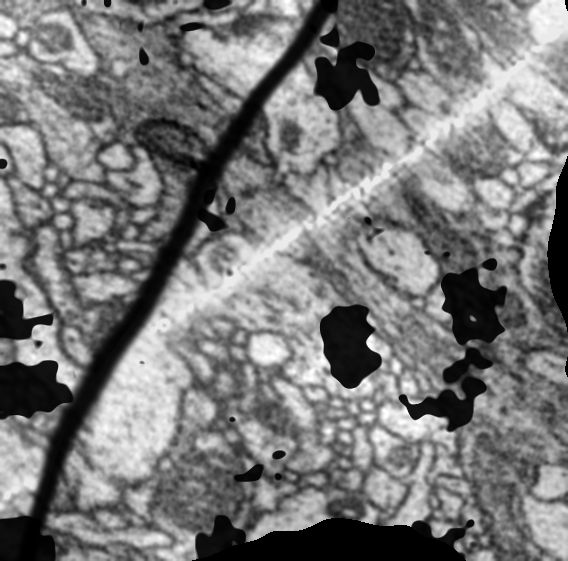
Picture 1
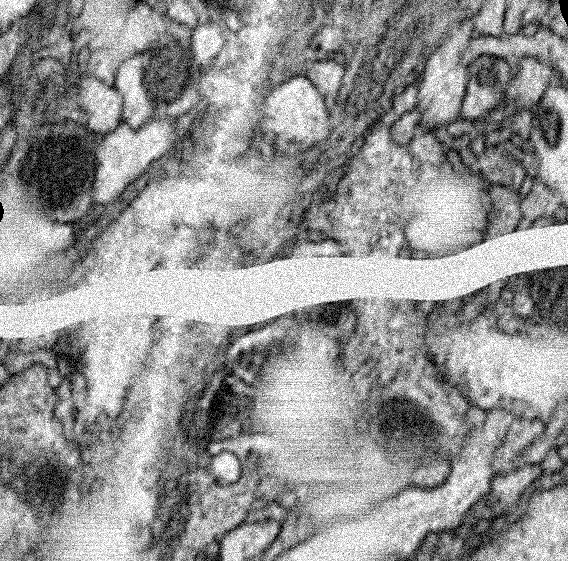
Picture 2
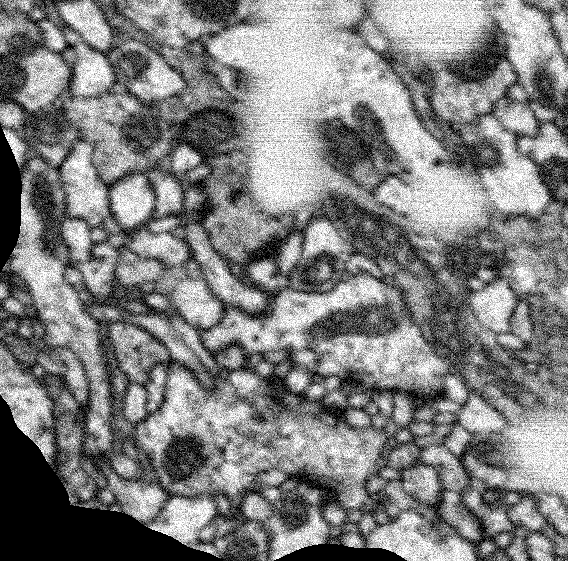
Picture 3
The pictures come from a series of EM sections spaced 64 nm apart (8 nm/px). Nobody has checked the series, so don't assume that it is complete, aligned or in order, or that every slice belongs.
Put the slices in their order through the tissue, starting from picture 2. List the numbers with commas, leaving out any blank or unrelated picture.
2, 1, 3

